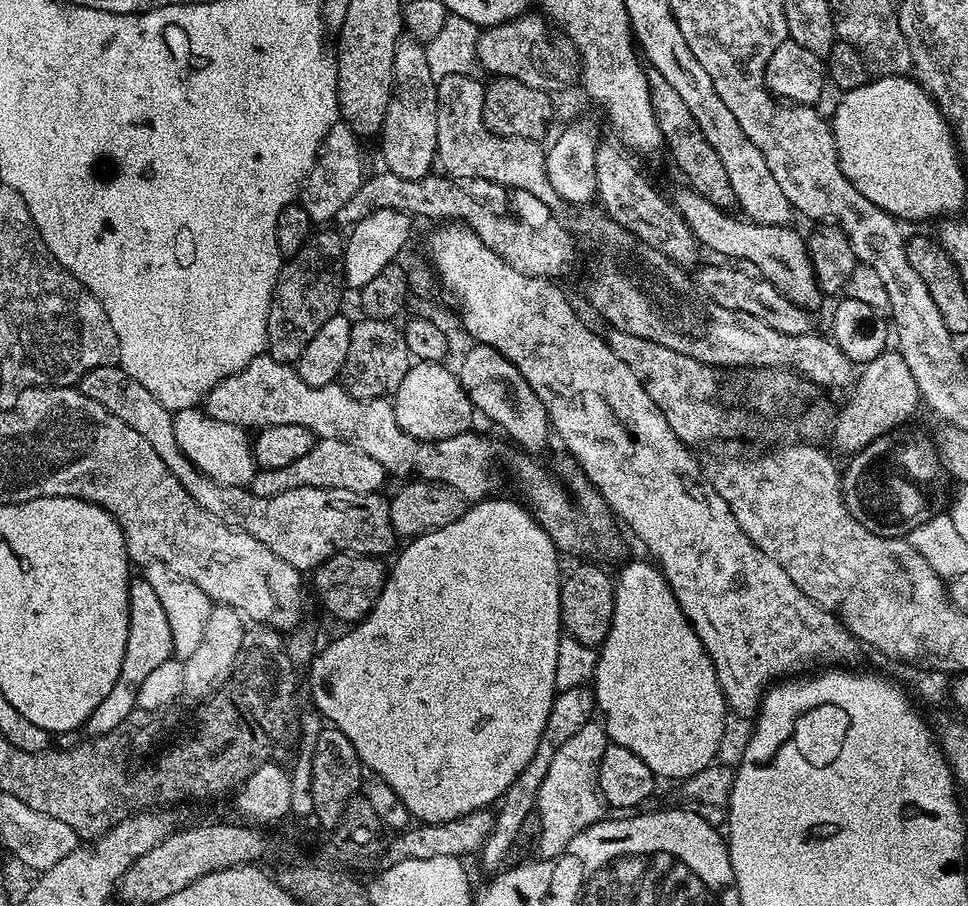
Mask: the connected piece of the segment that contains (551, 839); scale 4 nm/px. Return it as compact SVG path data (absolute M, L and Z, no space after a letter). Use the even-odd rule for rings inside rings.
M589 722L567 742L562 742L558 754L554 754L550 770L546 770L542 790L538 790L536 799L536 812L540 816L538 839L541 857L551 858L562 854L566 846L570 846L570 838L605 819L606 805L600 789L600 767L602 754L606 754L609 743L603 723Z

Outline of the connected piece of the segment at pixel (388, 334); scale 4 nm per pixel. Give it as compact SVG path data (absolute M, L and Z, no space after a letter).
M357 319L350 330L350 350L342 373L342 387L359 400L383 400L391 397L406 378L410 353L403 331L392 320Z

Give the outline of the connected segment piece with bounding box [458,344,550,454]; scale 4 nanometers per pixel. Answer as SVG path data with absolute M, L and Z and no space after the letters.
M476 344L464 356L458 367L460 385L466 390L473 409L488 420L493 420L518 447L528 454L544 452L548 448L550 421L542 398L534 394L530 382L522 376L518 366L510 362L498 350L485 344Z

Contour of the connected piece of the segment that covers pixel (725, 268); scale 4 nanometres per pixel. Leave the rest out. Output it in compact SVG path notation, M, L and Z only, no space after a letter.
M728 262L718 263L720 264L708 264L705 268L695 269L694 283L703 296L718 302L718 306L726 306L726 310L731 312L750 314L758 318L758 322L766 322L766 326L774 326L774 330L782 330L784 334L806 334L813 331L813 313L800 305L795 305L763 276L751 271L743 272L743 267L733 266Z

